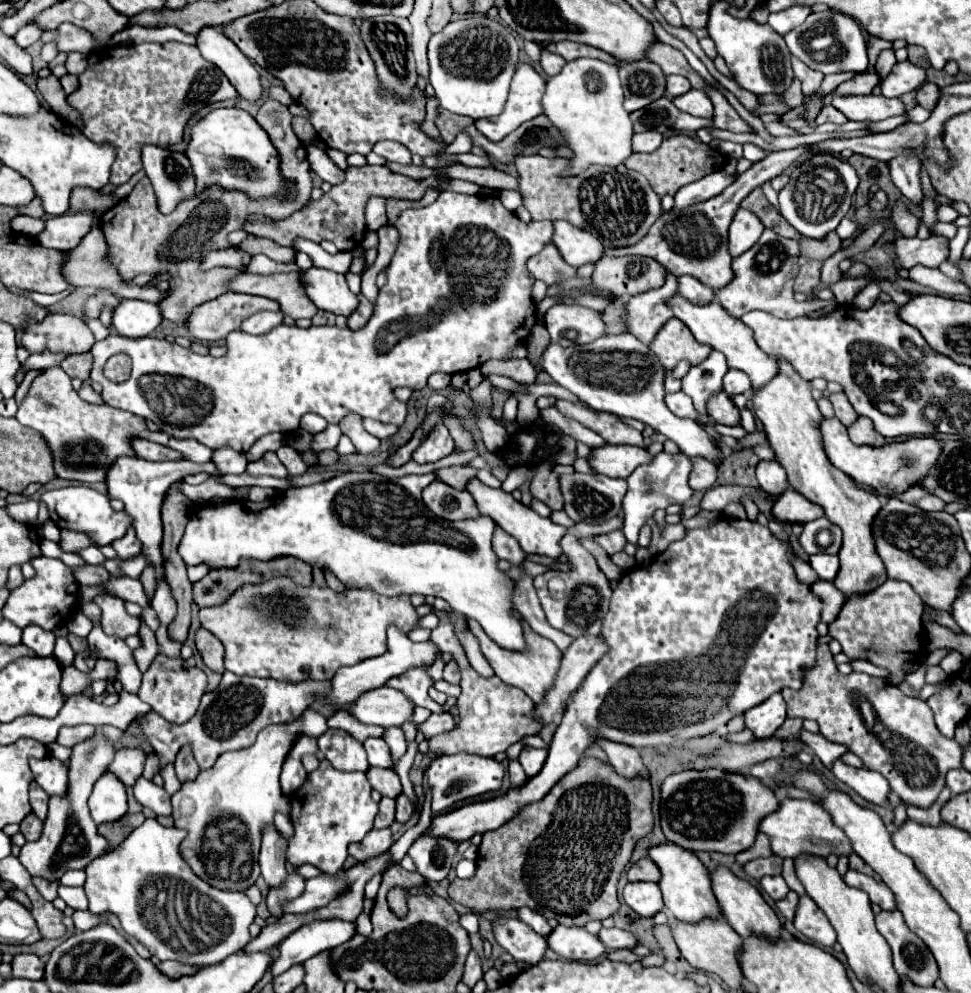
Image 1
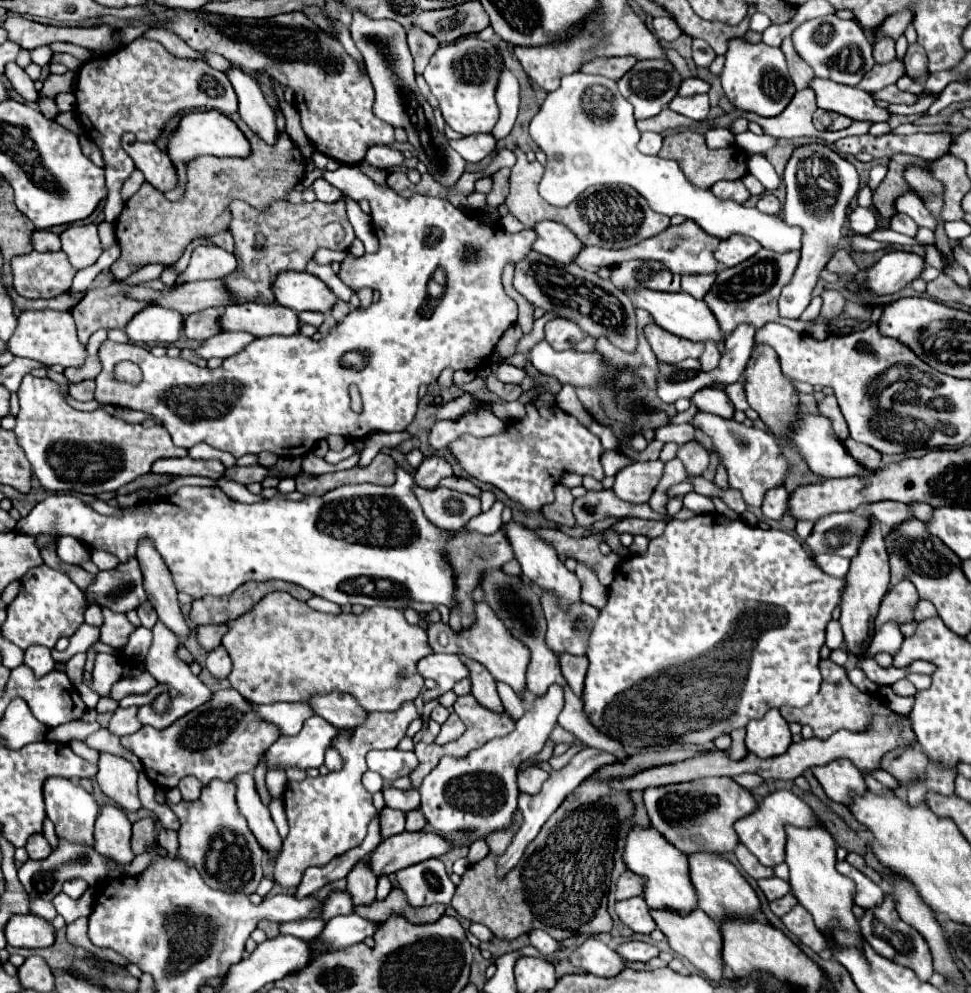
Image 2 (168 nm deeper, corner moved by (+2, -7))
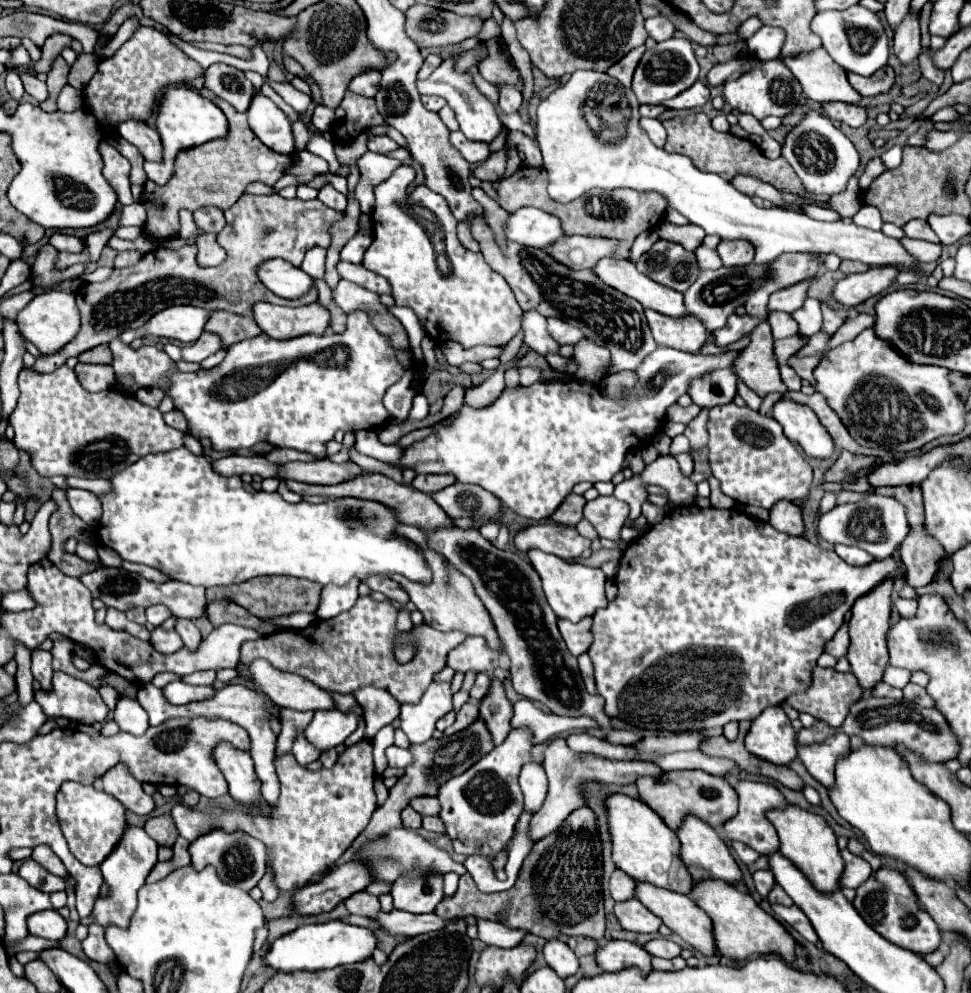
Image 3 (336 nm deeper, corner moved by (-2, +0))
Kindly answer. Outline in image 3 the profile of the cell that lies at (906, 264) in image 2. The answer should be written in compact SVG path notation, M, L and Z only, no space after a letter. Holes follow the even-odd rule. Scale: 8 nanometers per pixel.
M869 268L863 274L849 274L839 280L831 292L831 298L843 306L857 306L871 296L883 292L895 280L899 272L895 268Z

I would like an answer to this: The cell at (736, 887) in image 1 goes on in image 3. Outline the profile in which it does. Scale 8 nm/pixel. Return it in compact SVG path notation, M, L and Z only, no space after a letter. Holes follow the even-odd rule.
M687 814L685 820L681 822L679 830L675 830L679 842L681 842L681 860L687 866L689 874L693 876L693 880L705 880L705 878L719 878L725 882L739 882L741 880L741 870L737 866L737 862L733 860L729 848L725 846L725 842L719 838L719 834L715 832L715 828L711 828L707 822L703 822L701 818L697 818L695 814Z

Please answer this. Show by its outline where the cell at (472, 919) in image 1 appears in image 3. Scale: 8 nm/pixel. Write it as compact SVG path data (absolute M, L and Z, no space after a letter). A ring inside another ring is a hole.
M479 920L477 928L479 928L479 940L497 948L515 948L527 936L521 930L513 930L509 926L503 926L501 922L491 920Z

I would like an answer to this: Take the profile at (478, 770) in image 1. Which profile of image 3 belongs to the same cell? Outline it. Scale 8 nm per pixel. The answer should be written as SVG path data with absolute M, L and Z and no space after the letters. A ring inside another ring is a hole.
M511 730L507 740L485 754L465 774L447 780L439 790L441 820L453 842L453 850L463 856L483 856L491 860L495 876L503 880L503 864L507 862L507 846L513 838L519 816L523 814L523 794L517 784L521 766L529 760L531 734L527 730Z

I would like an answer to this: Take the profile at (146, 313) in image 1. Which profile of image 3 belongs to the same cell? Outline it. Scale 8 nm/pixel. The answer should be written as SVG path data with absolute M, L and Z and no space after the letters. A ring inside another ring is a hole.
M173 306L157 312L145 326L145 334L159 338L173 338L181 342L195 342L205 332L209 312L191 306Z

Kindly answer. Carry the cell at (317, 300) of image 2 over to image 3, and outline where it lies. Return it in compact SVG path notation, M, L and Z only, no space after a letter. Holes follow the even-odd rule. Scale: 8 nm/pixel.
M279 258L261 262L257 266L257 276L267 290L289 300L301 298L309 288L313 288L313 278L309 274Z

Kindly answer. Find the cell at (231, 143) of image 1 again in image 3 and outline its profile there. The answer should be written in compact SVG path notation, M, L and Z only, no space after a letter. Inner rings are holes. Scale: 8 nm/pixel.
M173 86L167 88L165 94L159 100L159 108L157 108L157 120L155 120L157 132L161 136L163 142L163 160L161 162L145 162L145 172L147 178L153 180L155 184L167 184L171 174L173 174L173 162L177 152L205 144L209 140L221 138L227 134L229 126L227 126L227 118L223 116L223 112L205 96L201 96L199 92L187 88L187 86Z

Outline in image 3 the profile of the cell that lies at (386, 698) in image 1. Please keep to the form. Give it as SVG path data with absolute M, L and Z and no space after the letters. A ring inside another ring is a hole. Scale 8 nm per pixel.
M253 660L247 666L249 678L255 688L269 696L277 706L287 706L295 710L329 710L333 708L331 696L307 678L291 672L277 670L267 660Z

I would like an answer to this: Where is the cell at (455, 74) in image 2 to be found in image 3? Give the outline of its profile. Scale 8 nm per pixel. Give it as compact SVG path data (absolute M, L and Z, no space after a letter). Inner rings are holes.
M455 56L443 60L443 64L427 80L417 80L417 90L421 94L433 94L433 96L445 98L447 104L455 110L457 122L459 122L459 130L467 136L467 140L491 144L497 138L497 134L501 132L503 124L497 118L497 112L495 112L493 104L473 84L471 74L467 74L467 72L465 74L457 74L455 68L453 68L453 62L455 62Z

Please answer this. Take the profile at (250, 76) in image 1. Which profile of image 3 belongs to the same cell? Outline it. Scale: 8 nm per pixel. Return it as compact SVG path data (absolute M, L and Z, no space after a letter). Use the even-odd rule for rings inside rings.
M257 94L251 102L251 108L247 110L247 116L251 130L267 148L289 156L295 152L289 118L267 96Z

